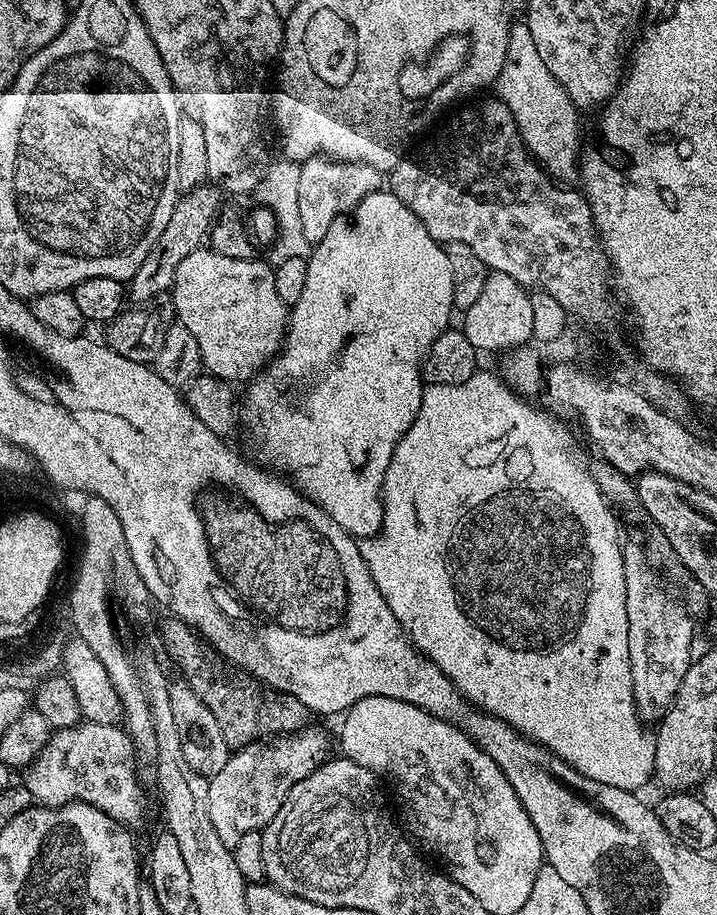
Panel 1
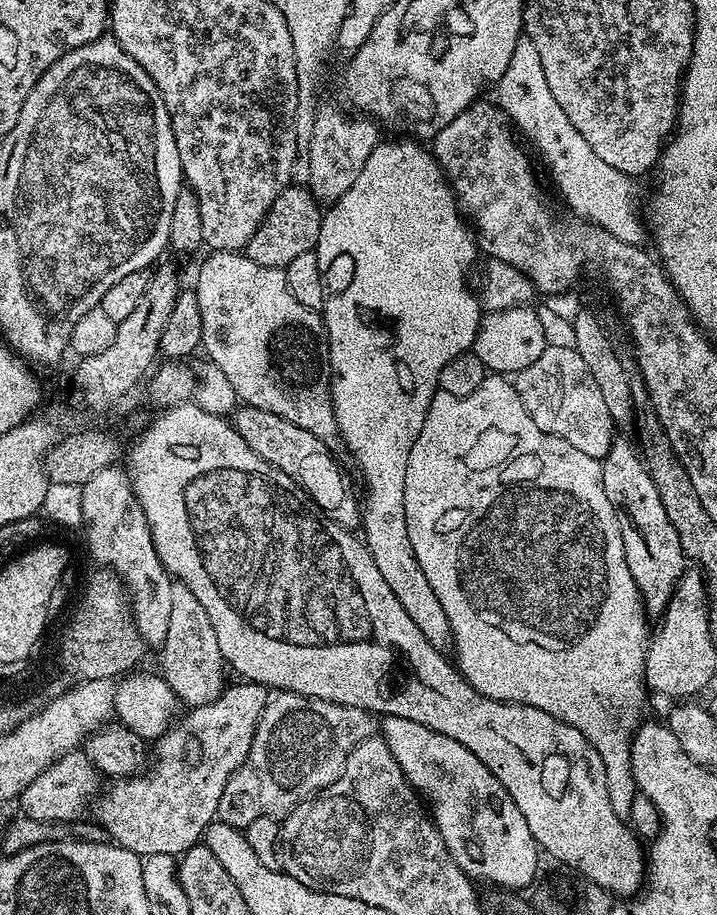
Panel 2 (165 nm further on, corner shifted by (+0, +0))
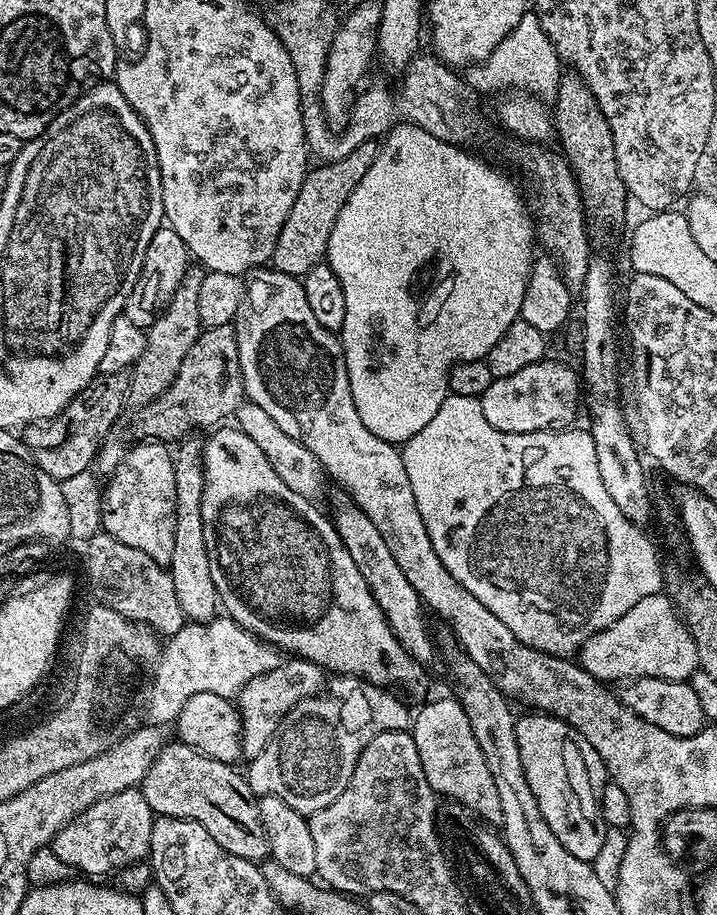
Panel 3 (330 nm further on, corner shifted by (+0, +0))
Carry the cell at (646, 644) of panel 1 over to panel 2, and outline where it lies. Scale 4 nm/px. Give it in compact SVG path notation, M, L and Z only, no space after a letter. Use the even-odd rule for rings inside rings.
M613 439L612 449L604 455L600 469L606 498L610 498L610 506L614 506L622 530L622 546L626 550L626 566L630 566L630 578L634 578L638 586L645 613L659 618L668 608L686 571L686 557L678 542L678 530L674 530L670 518L666 518L666 506L662 506L658 486L654 486L647 463L635 447L632 449L630 441Z

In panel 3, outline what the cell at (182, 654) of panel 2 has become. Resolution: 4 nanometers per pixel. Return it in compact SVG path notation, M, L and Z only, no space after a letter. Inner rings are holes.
M188 438L179 445L180 449L175 449L174 459L176 461L176 473L174 474L174 482L176 483L176 525L174 526L174 554L172 555L172 563L170 571L174 578L174 590L178 594L178 602L182 602L182 610L185 617L192 622L207 622L216 619L218 615L218 597L216 595L216 587L214 586L214 578L210 578L210 558L206 554L206 534L202 530L202 494L204 493L204 453L202 451L201 441Z

